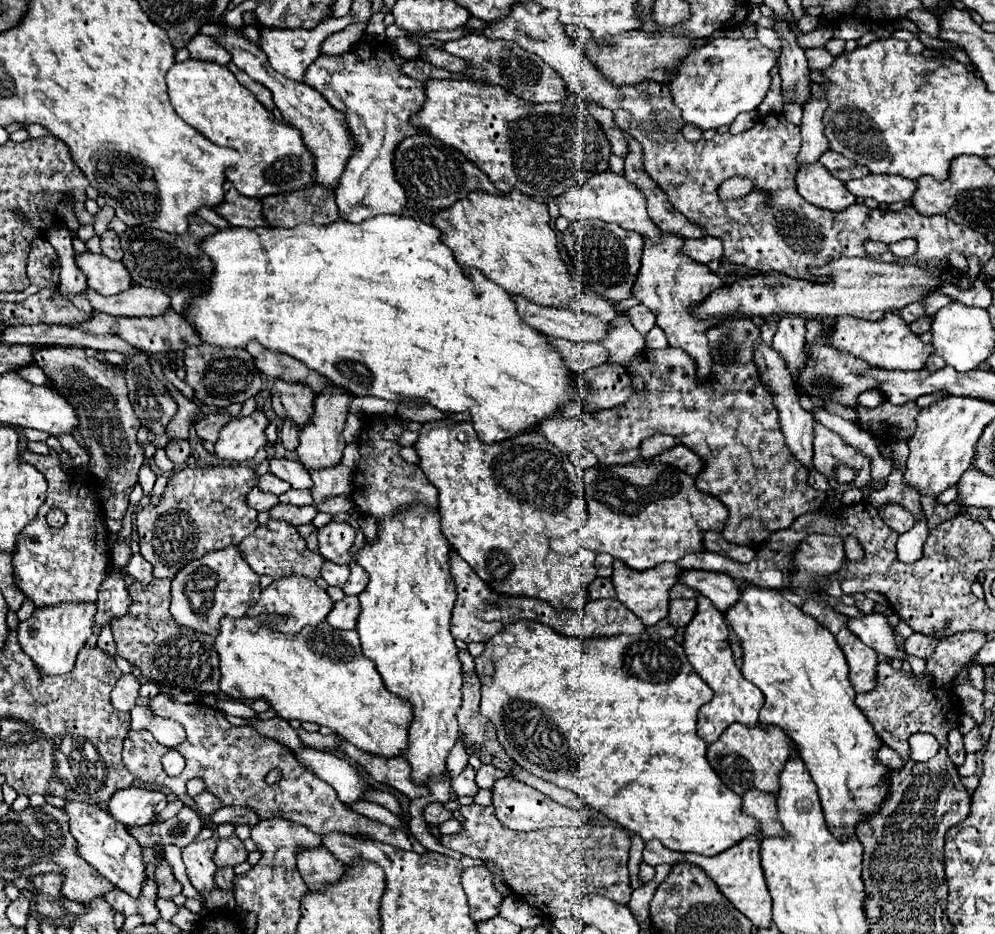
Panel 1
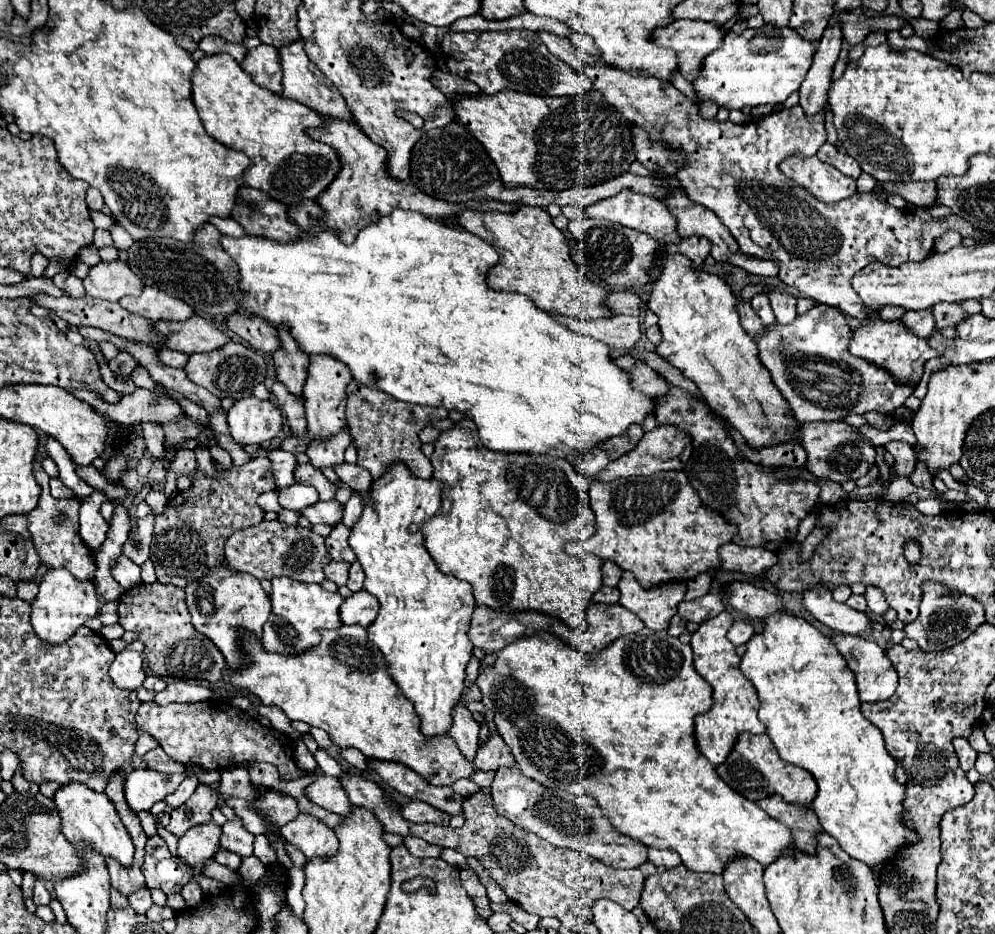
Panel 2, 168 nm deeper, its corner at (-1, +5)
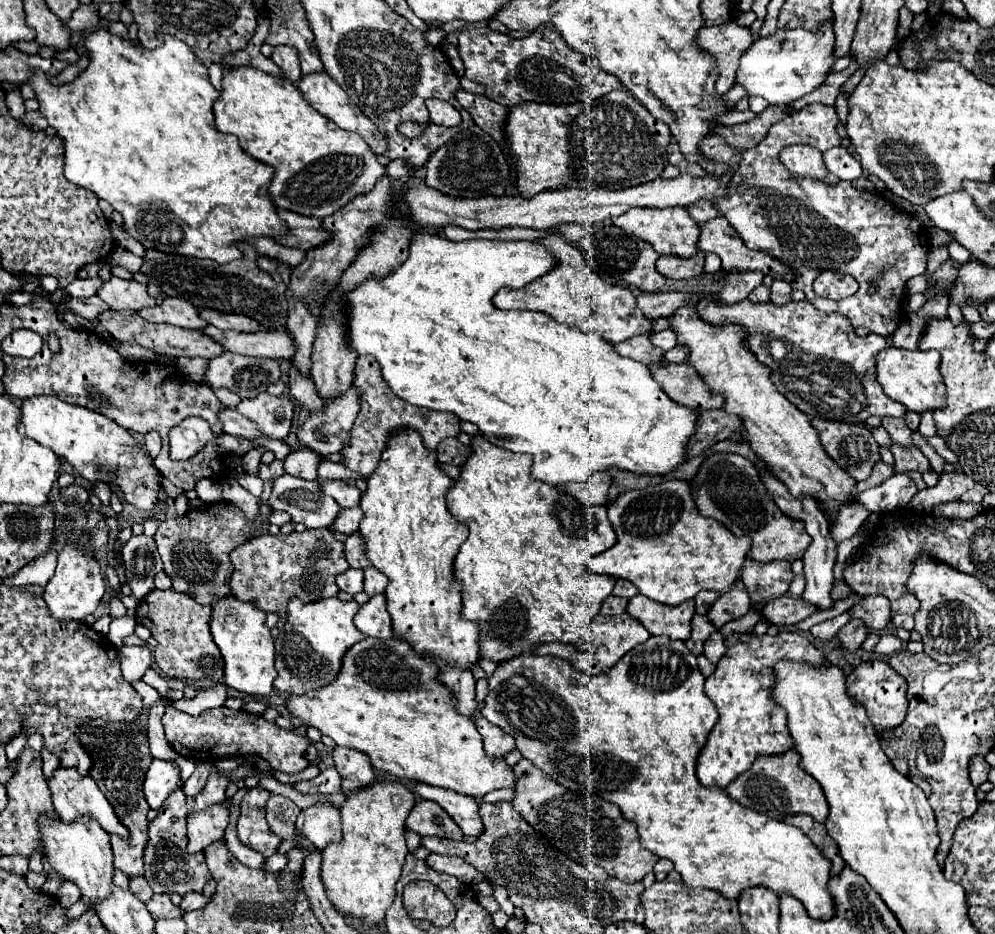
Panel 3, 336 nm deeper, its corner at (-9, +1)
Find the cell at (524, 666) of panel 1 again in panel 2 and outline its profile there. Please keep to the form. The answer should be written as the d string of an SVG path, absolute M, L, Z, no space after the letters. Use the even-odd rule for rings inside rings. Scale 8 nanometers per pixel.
M642 629L636 635L624 635L620 639L616 639L616 643L610 643L606 649L602 649L600 653L594 655L584 655L572 647L568 647L566 643L560 643L558 637L554 637L552 633L536 633L532 637L520 639L510 643L508 647L504 647L498 653L486 655L480 661L480 675L476 681L480 693L482 693L482 703L486 705L486 709L490 709L494 713L494 723L498 733L504 737L504 741L508 743L508 747L512 749L518 767L522 769L522 773L530 779L536 779L538 783L544 783L546 787L554 787L554 789L564 789L576 795L594 795L594 799L598 801L602 813L606 817L612 819L612 825L616 827L616 831L620 831L622 835L628 835L630 839L636 839L640 843L644 843L646 847L654 847L654 849L672 849L680 855L682 865L688 871L696 871L696 873L714 873L714 875L722 875L726 863L730 859L736 857L750 857L756 859L760 865L768 867L770 863L774 863L780 855L794 855L796 847L794 847L794 839L792 839L792 831L788 831L788 827L784 827L784 823L768 817L756 803L744 799L742 795L738 795L736 791L732 791L718 775L716 769L712 767L712 763L708 763L708 759L704 759L700 755L700 751L696 751L696 739L694 739L694 717L702 715L706 711L712 709L712 687L696 673L694 665L692 665L692 649L690 645L682 643L676 637L670 637L666 631L652 631L652 629ZM512 677L516 679L522 687L512 687L512 689L504 689L504 679Z

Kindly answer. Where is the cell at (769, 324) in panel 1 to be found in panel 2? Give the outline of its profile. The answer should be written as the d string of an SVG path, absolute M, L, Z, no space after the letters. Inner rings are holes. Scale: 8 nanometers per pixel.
M758 293L758 295L754 295L754 297L752 297L752 309L758 313L758 317L762 319L762 323L764 323L764 325L772 325L772 323L776 321L766 293Z

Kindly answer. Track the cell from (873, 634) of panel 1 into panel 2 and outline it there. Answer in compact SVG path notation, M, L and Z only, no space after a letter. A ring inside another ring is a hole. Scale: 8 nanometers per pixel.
M816 583L816 587L808 587L808 591L802 591L802 605L814 619L834 631L850 635L872 631L866 613L854 611L846 603L834 601L832 591L828 587L820 587L820 583Z

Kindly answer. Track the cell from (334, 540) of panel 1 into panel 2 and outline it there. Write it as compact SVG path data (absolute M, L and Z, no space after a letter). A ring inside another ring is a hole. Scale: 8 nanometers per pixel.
M338 523L332 527L332 533L326 537L326 549L334 561L346 561L346 563L356 561L356 555L348 545L348 535L350 535L350 527Z

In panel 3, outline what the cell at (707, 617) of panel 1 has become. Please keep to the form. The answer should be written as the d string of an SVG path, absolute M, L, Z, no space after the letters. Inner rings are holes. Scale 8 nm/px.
M780 631L778 635L752 635L732 633L724 641L726 655L716 663L714 673L706 679L704 691L712 699L718 709L718 723L710 731L704 749L698 755L696 775L702 785L718 785L726 787L740 771L746 771L756 757L760 755L774 755L780 751L792 749L792 737L788 735L784 711L776 707L770 699L772 687L772 667L780 659L796 659L796 661L810 661L816 665L828 663L826 657L802 635L792 631ZM738 643L750 643L750 649L736 649Z

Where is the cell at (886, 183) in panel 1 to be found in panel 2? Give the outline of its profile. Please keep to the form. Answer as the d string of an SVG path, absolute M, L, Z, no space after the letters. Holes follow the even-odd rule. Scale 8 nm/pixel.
M920 181L920 183L882 183L882 187L890 193L900 195L908 203L916 207L932 207L938 203L936 199L936 183L934 181Z

